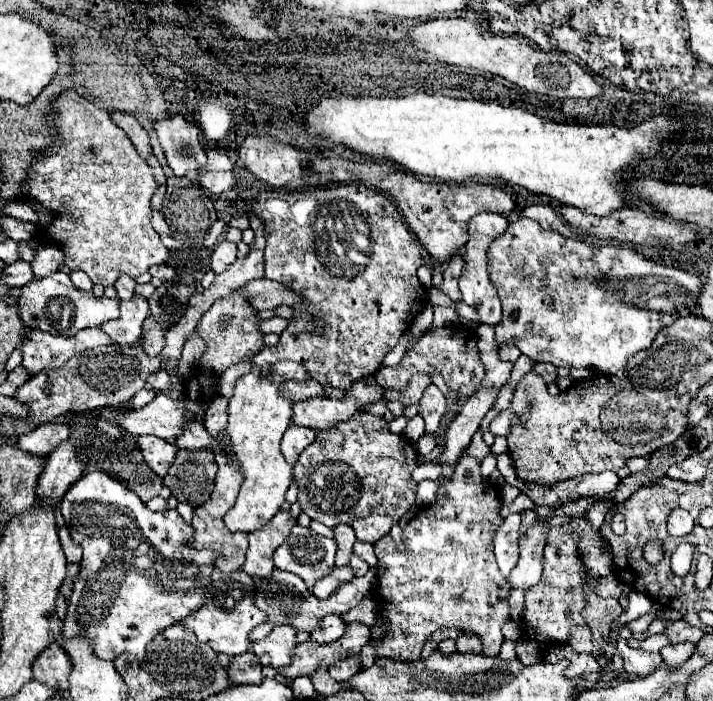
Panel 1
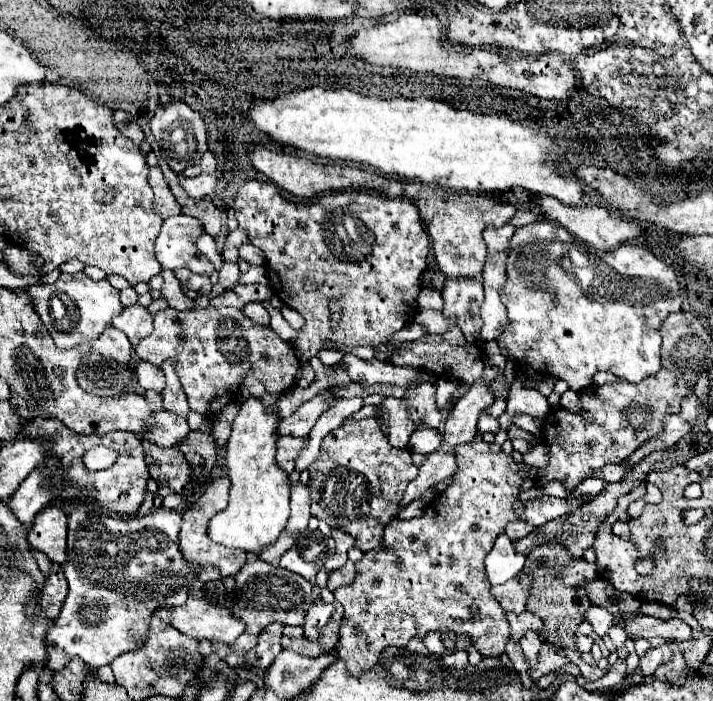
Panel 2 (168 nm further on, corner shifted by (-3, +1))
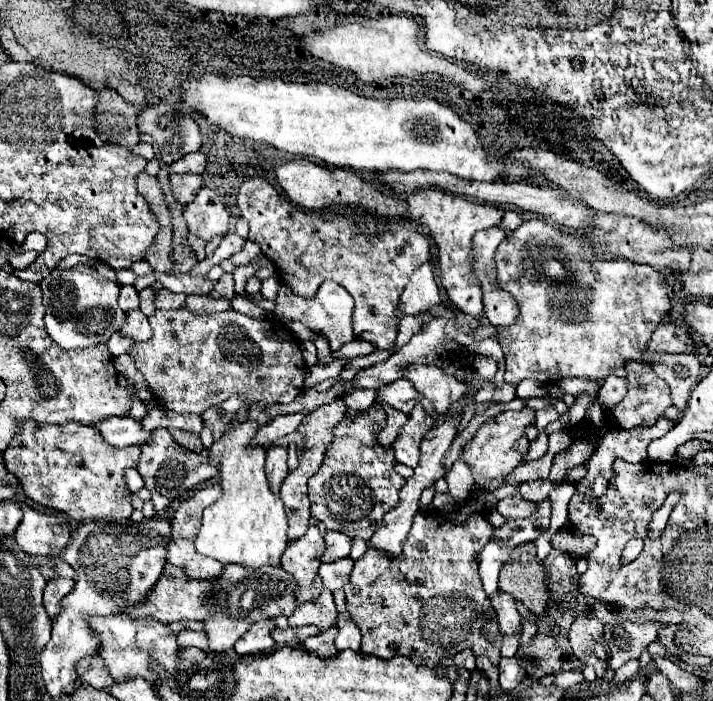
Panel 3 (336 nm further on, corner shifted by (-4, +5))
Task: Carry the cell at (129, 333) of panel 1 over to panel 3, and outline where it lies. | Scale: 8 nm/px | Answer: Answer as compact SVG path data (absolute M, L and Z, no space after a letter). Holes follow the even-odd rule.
M130 310L130 312L126 314L126 322L124 322L124 326L120 328L120 332L122 332L124 336L134 338L136 342L146 342L146 340L150 340L150 336L152 336L152 328L150 328L150 324L148 324L148 318L146 318L140 310Z

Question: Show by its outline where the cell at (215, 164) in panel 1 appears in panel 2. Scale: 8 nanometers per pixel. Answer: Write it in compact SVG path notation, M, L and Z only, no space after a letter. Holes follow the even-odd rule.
M207 152L205 156L203 156L203 160L197 164L197 166L191 166L191 168L187 168L185 172L183 172L183 176L197 176L197 174L201 174L201 172L215 172L215 156L211 154L211 152Z

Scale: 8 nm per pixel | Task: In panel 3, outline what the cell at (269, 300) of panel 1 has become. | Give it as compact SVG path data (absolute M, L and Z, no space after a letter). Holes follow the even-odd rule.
M190 294L184 302L184 308L188 308L194 314L212 314L212 312L220 312L220 310L228 310L232 308L232 302L228 298L214 298L210 294Z

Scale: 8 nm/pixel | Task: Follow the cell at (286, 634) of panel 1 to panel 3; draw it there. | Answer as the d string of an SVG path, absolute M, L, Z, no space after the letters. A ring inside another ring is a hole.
M260 620L252 624L252 628L234 644L236 654L250 656L250 654L268 654L276 648L272 640L272 630L276 628L274 620Z

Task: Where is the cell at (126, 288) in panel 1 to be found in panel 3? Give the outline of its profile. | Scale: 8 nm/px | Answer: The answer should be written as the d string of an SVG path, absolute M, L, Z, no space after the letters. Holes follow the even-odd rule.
M122 286L118 304L120 304L120 308L122 308L124 312L136 310L136 308L138 308L138 292L136 292L136 288L134 288L134 286Z

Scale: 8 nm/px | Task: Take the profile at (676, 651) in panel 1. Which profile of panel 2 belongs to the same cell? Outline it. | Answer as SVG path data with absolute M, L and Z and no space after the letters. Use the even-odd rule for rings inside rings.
M671 646L671 648L673 648L673 658L671 658L671 662L663 664L663 666L653 674L653 678L661 680L661 682L669 682L669 684L679 684L679 680L685 678L687 666L685 666L685 660L683 660L679 648L677 648L677 646Z

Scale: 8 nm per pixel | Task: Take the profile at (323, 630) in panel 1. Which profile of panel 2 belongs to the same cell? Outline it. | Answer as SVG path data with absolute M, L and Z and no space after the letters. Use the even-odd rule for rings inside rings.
M315 600L313 606L307 610L307 616L305 616L305 624L303 624L305 638L317 640L321 628L329 622L333 610L335 610L333 604L325 604L323 600Z

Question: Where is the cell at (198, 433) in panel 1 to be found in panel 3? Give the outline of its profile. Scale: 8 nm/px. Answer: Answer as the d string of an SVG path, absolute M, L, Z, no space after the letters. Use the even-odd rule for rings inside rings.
M120 416L112 420L102 420L102 424L96 426L100 434L110 440L112 444L124 448L132 444L144 444L152 438L152 430L146 430L142 426L142 420L136 420L134 416Z

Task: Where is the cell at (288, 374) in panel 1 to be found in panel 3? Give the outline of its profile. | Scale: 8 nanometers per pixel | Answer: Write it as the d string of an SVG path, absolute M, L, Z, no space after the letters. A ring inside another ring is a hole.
M186 308L180 310L156 310L150 318L154 336L148 342L134 344L130 356L134 358L144 380L152 388L156 402L176 412L202 414L204 410L222 404L234 394L242 394L250 404L260 402L262 406L274 402L292 402L304 388L306 364L300 354L300 342L288 332L278 320L256 320L236 310L216 314L192 314Z

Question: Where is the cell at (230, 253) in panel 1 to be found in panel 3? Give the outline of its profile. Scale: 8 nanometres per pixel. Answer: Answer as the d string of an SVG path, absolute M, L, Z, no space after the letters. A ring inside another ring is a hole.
M224 272L222 278L214 284L214 290L210 292L212 296L228 296L234 298L234 278L230 272Z

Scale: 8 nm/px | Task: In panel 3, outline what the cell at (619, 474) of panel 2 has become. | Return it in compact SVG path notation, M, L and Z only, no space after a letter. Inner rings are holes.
M534 480L534 482L524 482L524 484L520 484L520 492L518 492L518 496L522 496L522 498L528 498L528 500L532 500L532 502L542 502L542 500L548 500L548 496L550 496L550 492L552 490L556 490L558 486L562 486L562 484L566 484L568 480L562 480L562 482L552 482L552 480Z

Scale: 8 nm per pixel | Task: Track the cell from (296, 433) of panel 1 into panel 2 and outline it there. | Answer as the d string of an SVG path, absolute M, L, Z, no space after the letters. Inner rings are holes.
M283 436L277 440L277 458L275 462L279 464L279 468L283 468L287 472L287 476L295 470L295 458L297 454L305 448L307 438L293 438L293 436Z

